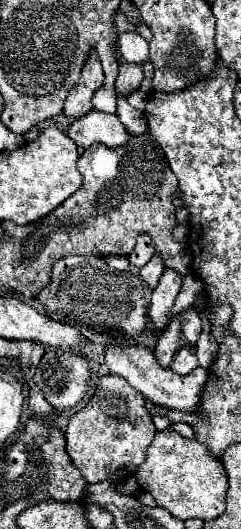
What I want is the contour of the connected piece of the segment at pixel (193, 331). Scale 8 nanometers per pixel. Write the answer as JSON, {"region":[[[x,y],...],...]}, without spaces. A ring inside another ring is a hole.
{"region":[[[187,309],[187,311],[179,313],[179,315],[181,315],[181,321],[183,321],[181,323],[183,335],[187,337],[187,341],[191,345],[195,345],[197,339],[199,339],[199,335],[201,335],[201,331],[203,331],[203,325],[201,325],[201,319],[199,319],[197,311],[195,309]]]}

